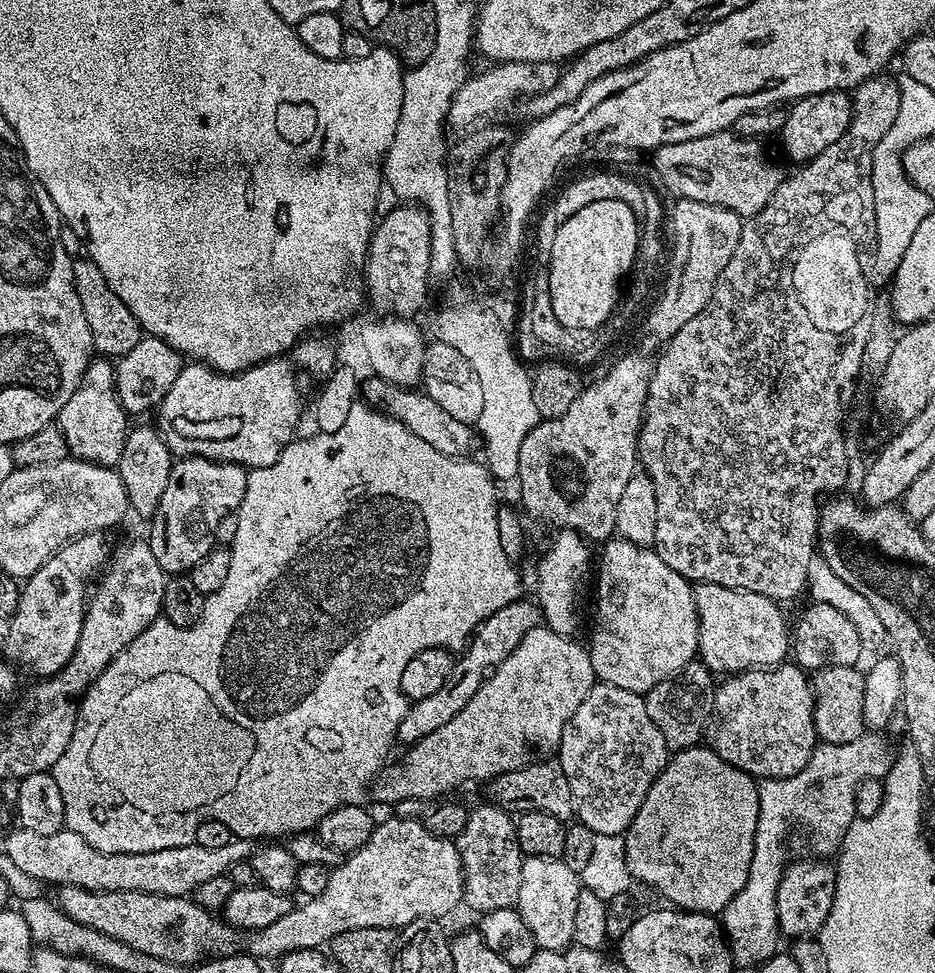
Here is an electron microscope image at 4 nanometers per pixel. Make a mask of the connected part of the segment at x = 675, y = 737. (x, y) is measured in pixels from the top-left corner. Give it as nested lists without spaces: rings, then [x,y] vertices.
[[[697,658],[691,660],[678,674],[666,678],[666,682],[658,682],[658,686],[654,686],[644,696],[646,714],[650,714],[650,722],[658,726],[669,753],[697,747],[705,739],[708,719],[714,716],[717,687],[713,672]]]

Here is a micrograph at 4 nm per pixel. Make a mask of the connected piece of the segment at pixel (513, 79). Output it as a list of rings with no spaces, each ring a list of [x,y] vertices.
[[[518,62],[517,64],[501,63],[490,66],[486,72],[469,75],[466,83],[454,94],[452,105],[448,111],[447,123],[459,130],[468,130],[479,125],[490,112],[500,108],[503,104],[519,101],[521,98],[536,96],[540,92],[550,90],[554,82],[558,82],[562,68],[557,62]]]

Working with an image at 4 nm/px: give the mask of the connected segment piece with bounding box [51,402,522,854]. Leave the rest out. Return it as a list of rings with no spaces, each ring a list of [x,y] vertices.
[[[357,402],[354,406],[350,406],[350,414],[346,414],[344,420],[338,423],[337,431],[333,433],[317,431],[313,435],[306,437],[305,440],[292,439],[284,447],[282,454],[278,454],[278,462],[274,462],[274,466],[254,468],[249,471],[246,482],[246,498],[242,498],[242,506],[234,513],[238,518],[238,531],[234,534],[234,542],[230,545],[232,549],[230,571],[226,574],[226,582],[222,582],[222,587],[214,590],[205,599],[204,609],[198,622],[189,628],[179,628],[169,620],[163,618],[155,620],[153,624],[146,626],[146,630],[142,630],[142,634],[138,634],[138,638],[134,638],[134,642],[130,642],[130,646],[126,646],[126,650],[113,658],[110,666],[106,666],[103,674],[89,686],[79,701],[76,725],[74,734],[70,738],[70,746],[66,746],[66,754],[62,754],[62,758],[58,758],[51,774],[54,782],[58,782],[58,790],[62,790],[65,829],[74,834],[82,834],[82,838],[86,838],[86,842],[90,842],[90,846],[94,846],[94,850],[106,854],[146,854],[152,850],[170,850],[174,846],[186,846],[195,841],[198,826],[207,820],[226,822],[230,826],[233,837],[236,838],[257,838],[256,836],[288,838],[295,833],[315,829],[320,820],[326,818],[326,814],[330,814],[336,808],[341,808],[344,804],[364,804],[370,792],[370,785],[385,765],[384,759],[387,758],[388,751],[392,748],[392,740],[388,737],[388,720],[394,719],[393,721],[395,721],[401,715],[400,679],[402,670],[406,670],[410,658],[414,658],[414,654],[427,648],[463,649],[469,643],[476,627],[483,620],[490,618],[504,606],[510,606],[510,602],[521,599],[520,576],[516,573],[517,565],[510,558],[506,558],[506,553],[502,550],[502,542],[498,542],[498,514],[496,513],[498,501],[496,501],[495,488],[497,485],[494,483],[492,473],[479,459],[457,458],[442,454],[438,450],[434,450],[434,446],[422,442],[422,438],[418,438],[418,434],[414,434],[406,426],[402,426],[402,422],[398,422],[394,417],[364,402]]]

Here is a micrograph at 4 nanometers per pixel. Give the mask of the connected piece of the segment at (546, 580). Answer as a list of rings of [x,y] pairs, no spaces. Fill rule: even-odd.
[[[560,530],[555,533],[556,537],[548,544],[548,549],[540,556],[540,565],[536,568],[536,596],[535,599],[540,605],[543,623],[550,630],[554,630],[560,636],[575,637],[576,631],[580,628],[580,591],[584,588],[584,583],[589,583],[590,573],[593,571],[594,564],[588,561],[589,541],[579,536],[576,532]]]

